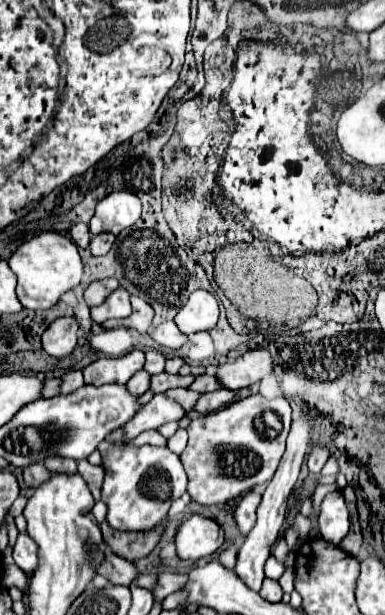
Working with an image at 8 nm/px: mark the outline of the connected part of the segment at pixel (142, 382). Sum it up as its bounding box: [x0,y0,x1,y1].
[126,370,150,396]

